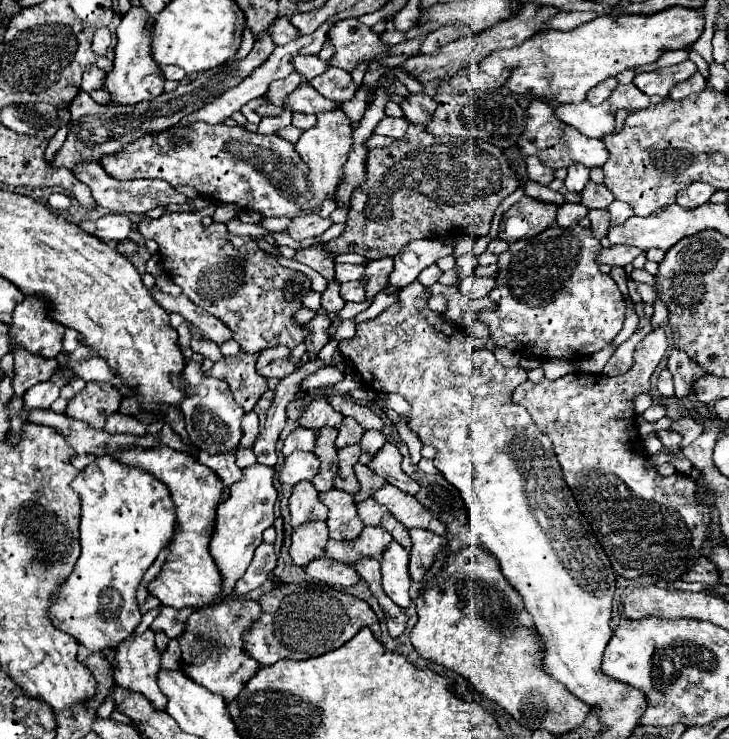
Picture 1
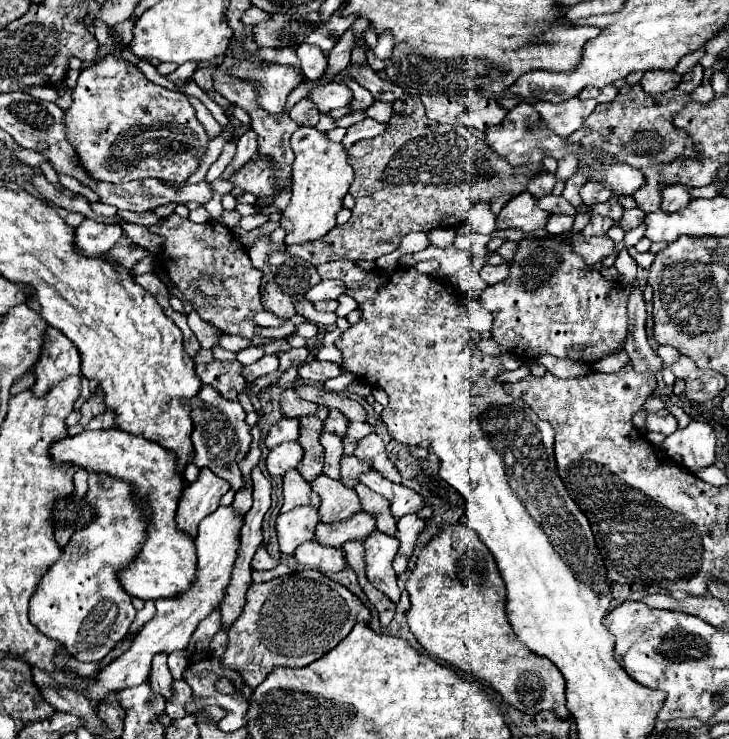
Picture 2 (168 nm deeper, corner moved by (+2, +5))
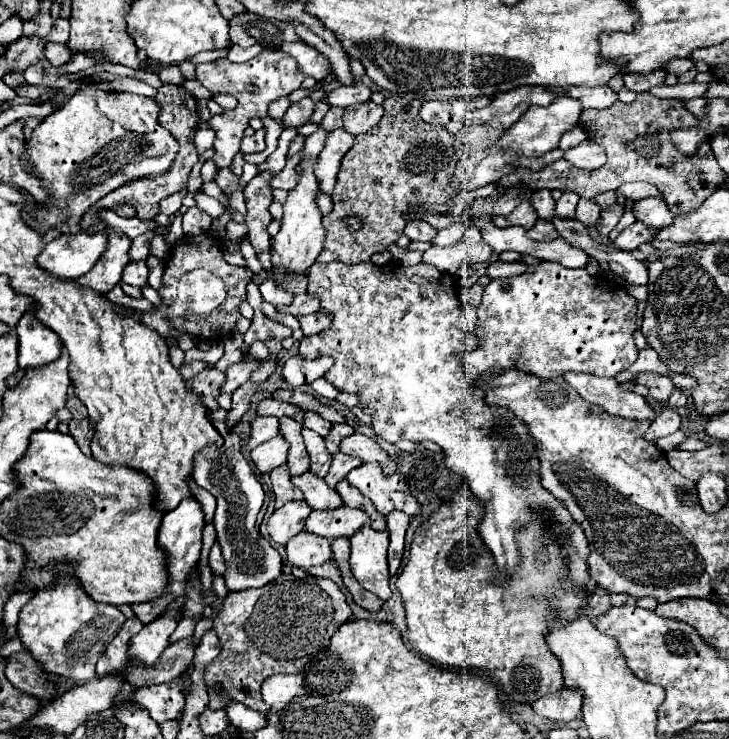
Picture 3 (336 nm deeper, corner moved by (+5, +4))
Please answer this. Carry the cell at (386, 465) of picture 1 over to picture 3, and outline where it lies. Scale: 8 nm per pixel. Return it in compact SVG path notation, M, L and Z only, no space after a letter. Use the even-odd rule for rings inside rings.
M352 434L342 438L340 442L340 452L358 456L364 462L378 462L384 470L384 474L394 474L396 472L396 462L368 436L362 434Z

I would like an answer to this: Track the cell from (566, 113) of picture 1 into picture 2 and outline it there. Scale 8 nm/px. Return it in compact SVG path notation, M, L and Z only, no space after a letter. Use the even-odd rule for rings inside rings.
M573 97L559 105L547 101L535 103L535 109L543 119L541 125L553 129L561 137L569 137L573 131L577 131L585 123L585 119L593 113L595 107L597 107L595 99L581 101L579 97Z

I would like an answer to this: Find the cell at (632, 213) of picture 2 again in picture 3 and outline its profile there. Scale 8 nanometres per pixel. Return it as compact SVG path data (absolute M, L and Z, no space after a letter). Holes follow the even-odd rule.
M634 222L632 226L624 228L618 238L614 240L614 246L620 250L636 250L640 244L650 242L654 236L658 234L658 230L648 230L648 226L644 226L642 222Z

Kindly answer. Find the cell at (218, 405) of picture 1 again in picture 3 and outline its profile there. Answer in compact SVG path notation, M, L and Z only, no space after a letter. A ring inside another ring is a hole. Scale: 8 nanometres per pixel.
M214 422L214 428L222 434L224 446L204 448L204 456L196 456L194 474L198 486L208 490L216 496L216 514L214 514L214 528L216 528L216 540L220 544L226 572L224 580L230 592L240 592L246 588L262 588L268 582L276 580L282 574L282 562L280 554L272 548L272 544L254 528L256 516L264 502L264 490L260 482L256 480L250 464L244 460L240 452L240 438L230 432L230 428L224 422Z

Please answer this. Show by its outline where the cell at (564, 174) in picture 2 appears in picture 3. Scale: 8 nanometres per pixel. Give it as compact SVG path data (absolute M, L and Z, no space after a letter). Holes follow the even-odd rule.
M592 140L580 142L576 148L568 150L568 152L564 154L564 158L566 158L568 162L572 162L574 166L586 168L586 170L596 170L596 168L600 168L600 166L606 164L606 154L604 154L604 150L602 150L596 142L592 142Z

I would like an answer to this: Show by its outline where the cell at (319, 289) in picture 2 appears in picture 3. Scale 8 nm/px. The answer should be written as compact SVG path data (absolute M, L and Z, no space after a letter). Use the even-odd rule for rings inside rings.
M296 294L290 306L278 306L278 312L284 314L292 314L292 316L304 316L304 314L312 314L316 312L320 306L320 302L316 298L310 298L308 294Z

